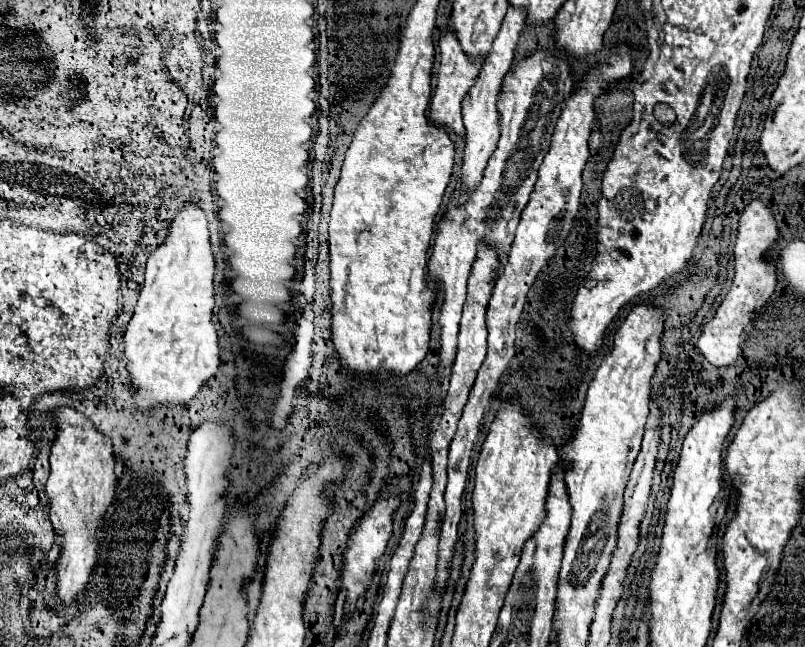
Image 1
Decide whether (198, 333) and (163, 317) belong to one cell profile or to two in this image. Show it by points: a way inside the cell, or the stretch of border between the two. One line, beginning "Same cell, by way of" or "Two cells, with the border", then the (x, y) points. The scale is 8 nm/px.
Same cell, by way of (182, 316)

